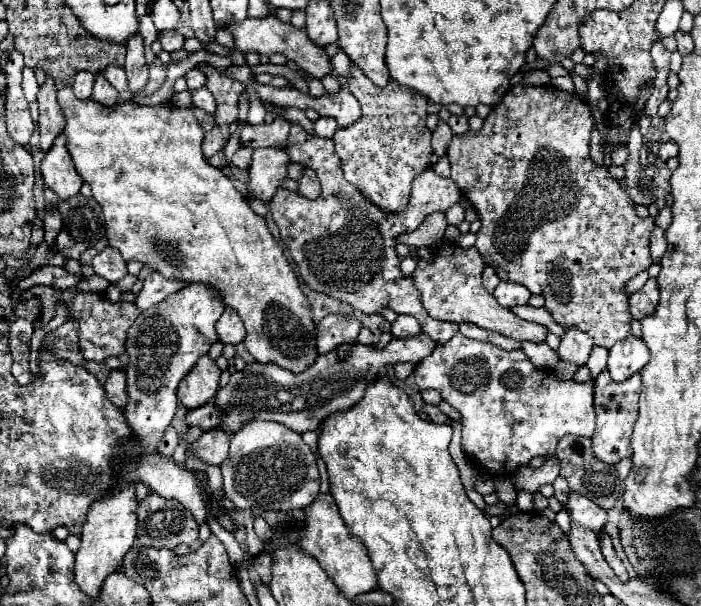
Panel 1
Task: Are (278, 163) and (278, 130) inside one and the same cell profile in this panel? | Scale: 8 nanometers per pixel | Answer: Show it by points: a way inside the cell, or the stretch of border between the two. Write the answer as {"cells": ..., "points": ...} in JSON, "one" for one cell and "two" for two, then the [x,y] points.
{"cells":"two","points":[[253,149],[267,147],[285,149]]}

